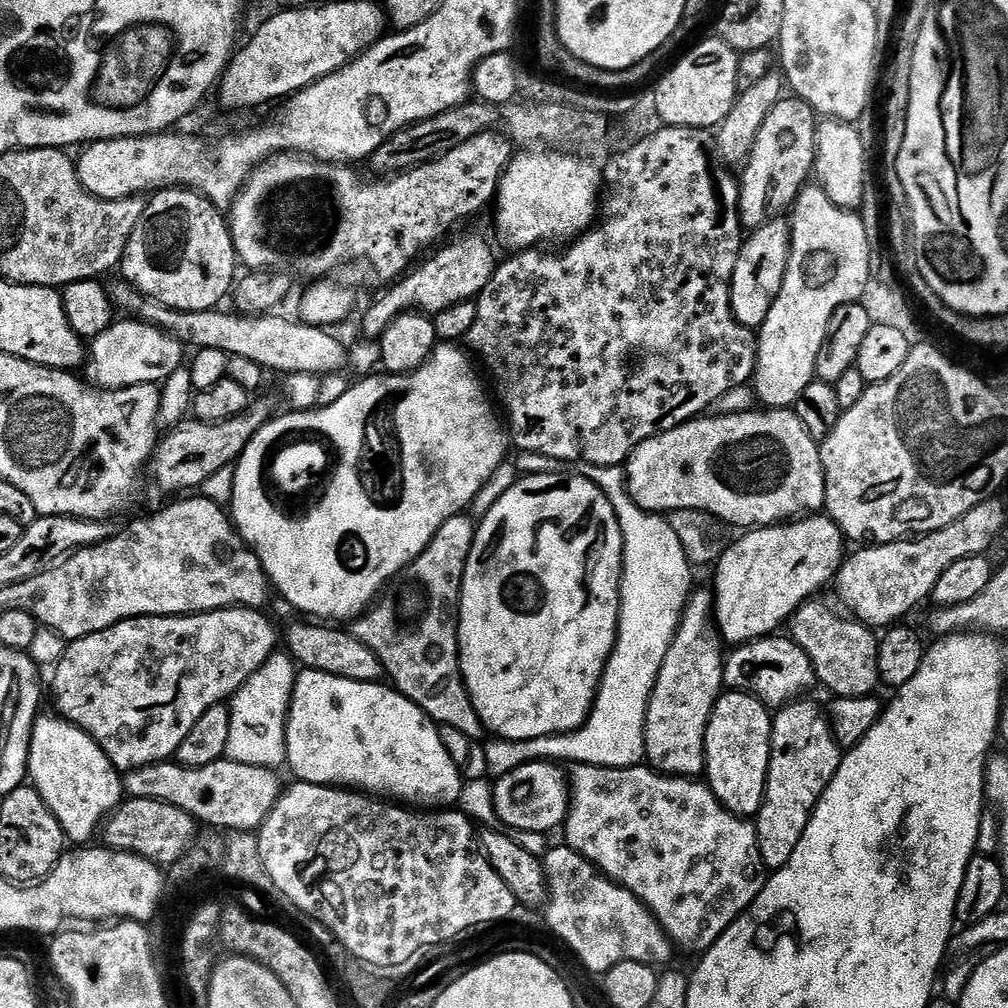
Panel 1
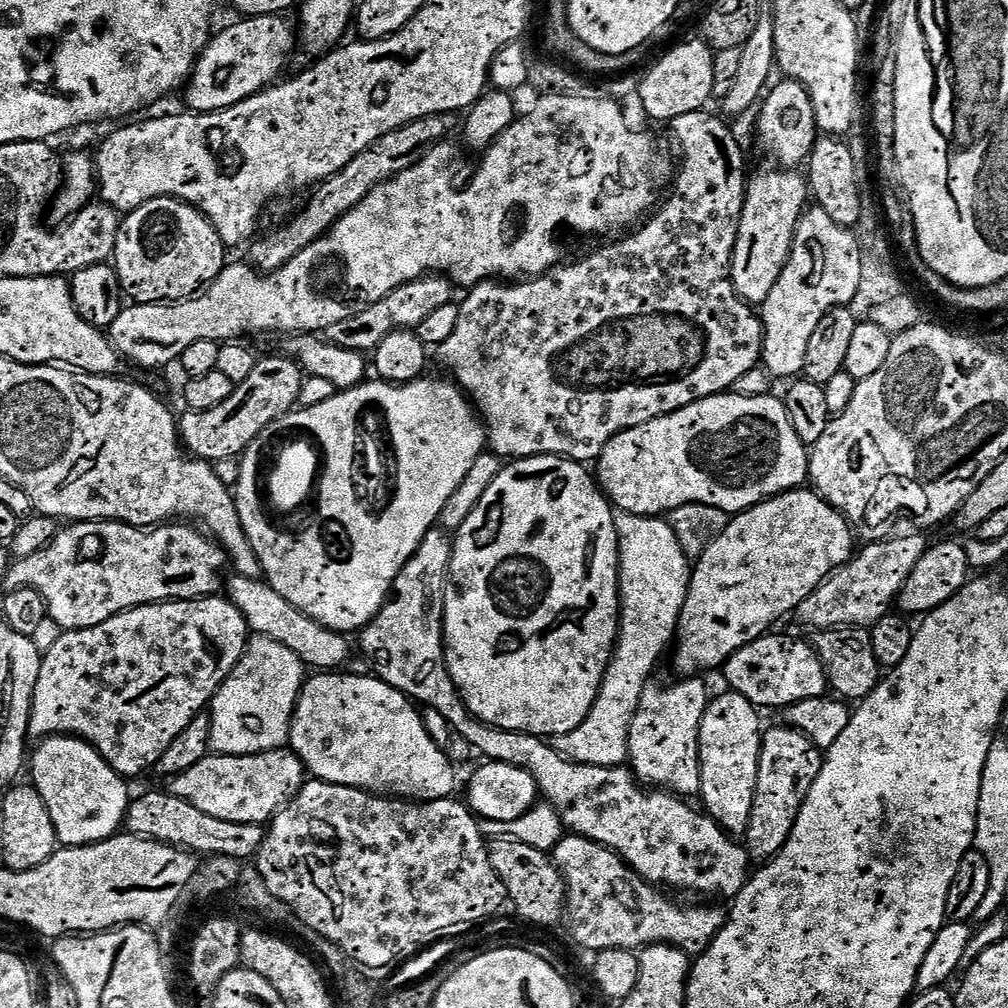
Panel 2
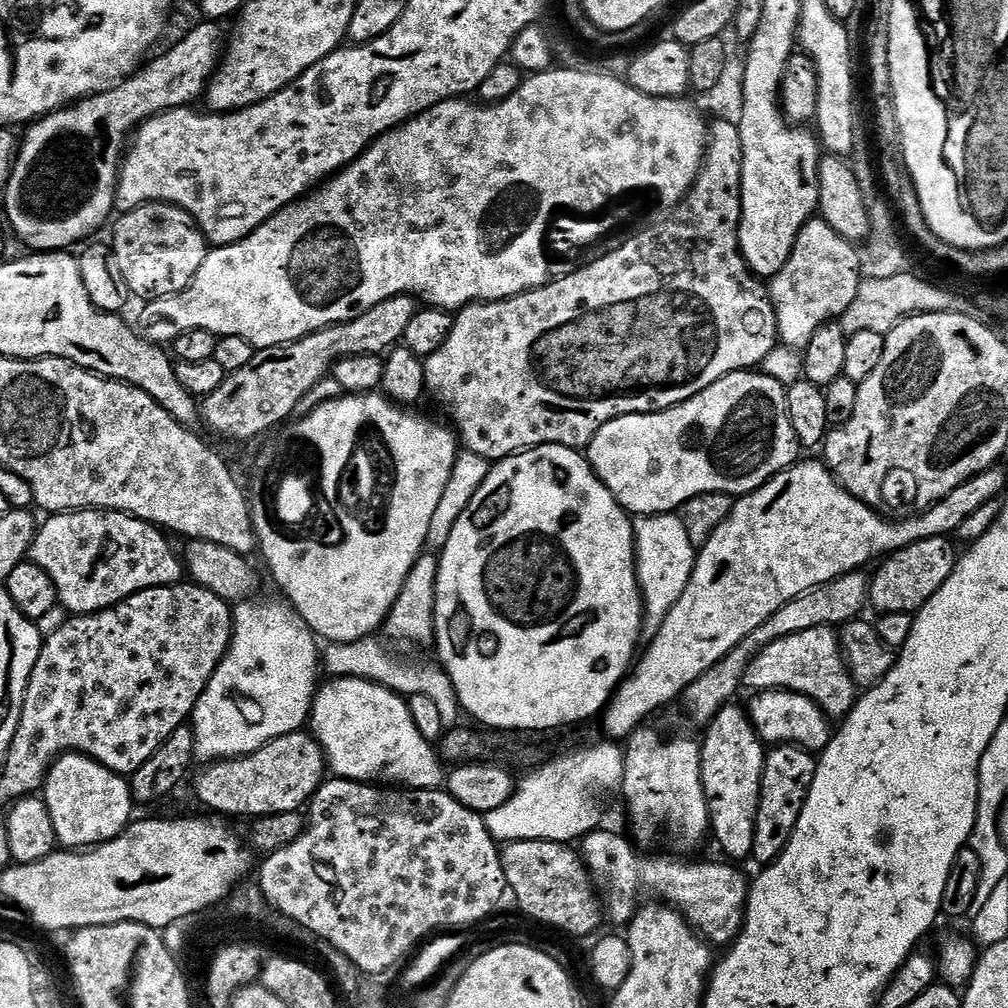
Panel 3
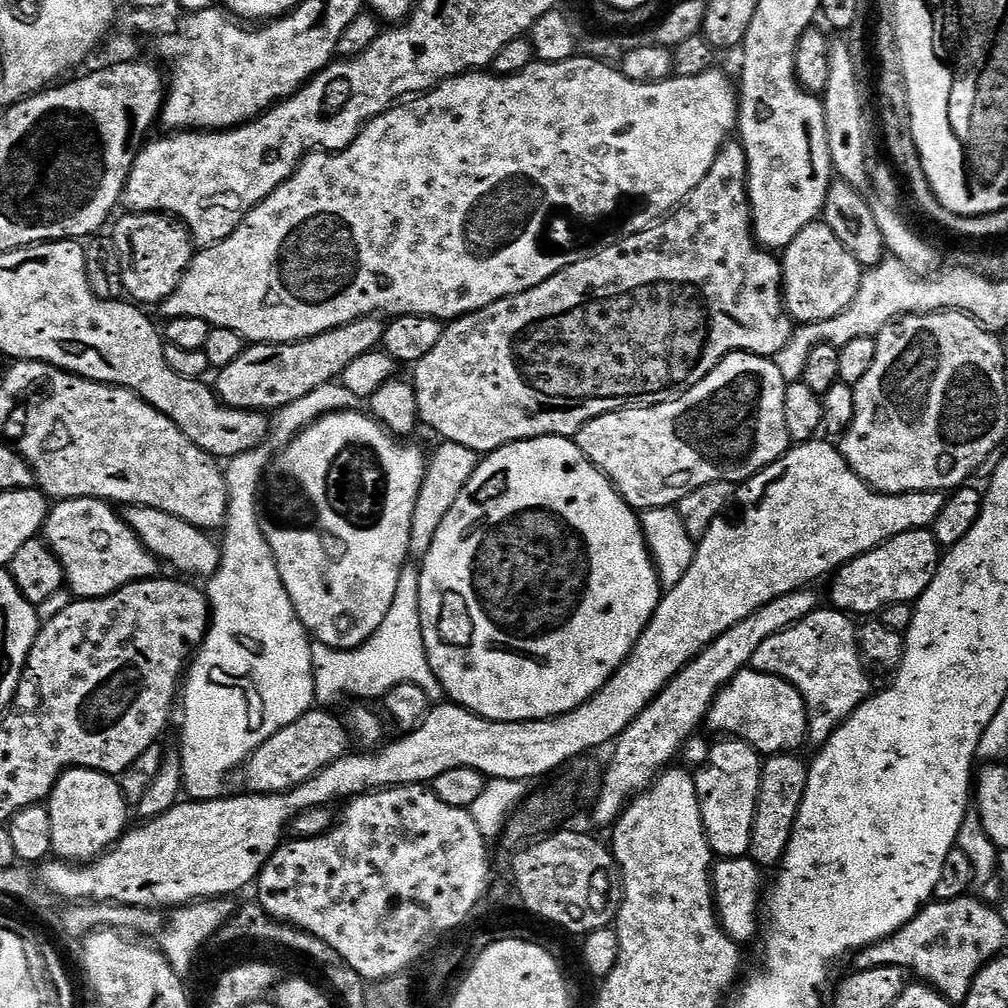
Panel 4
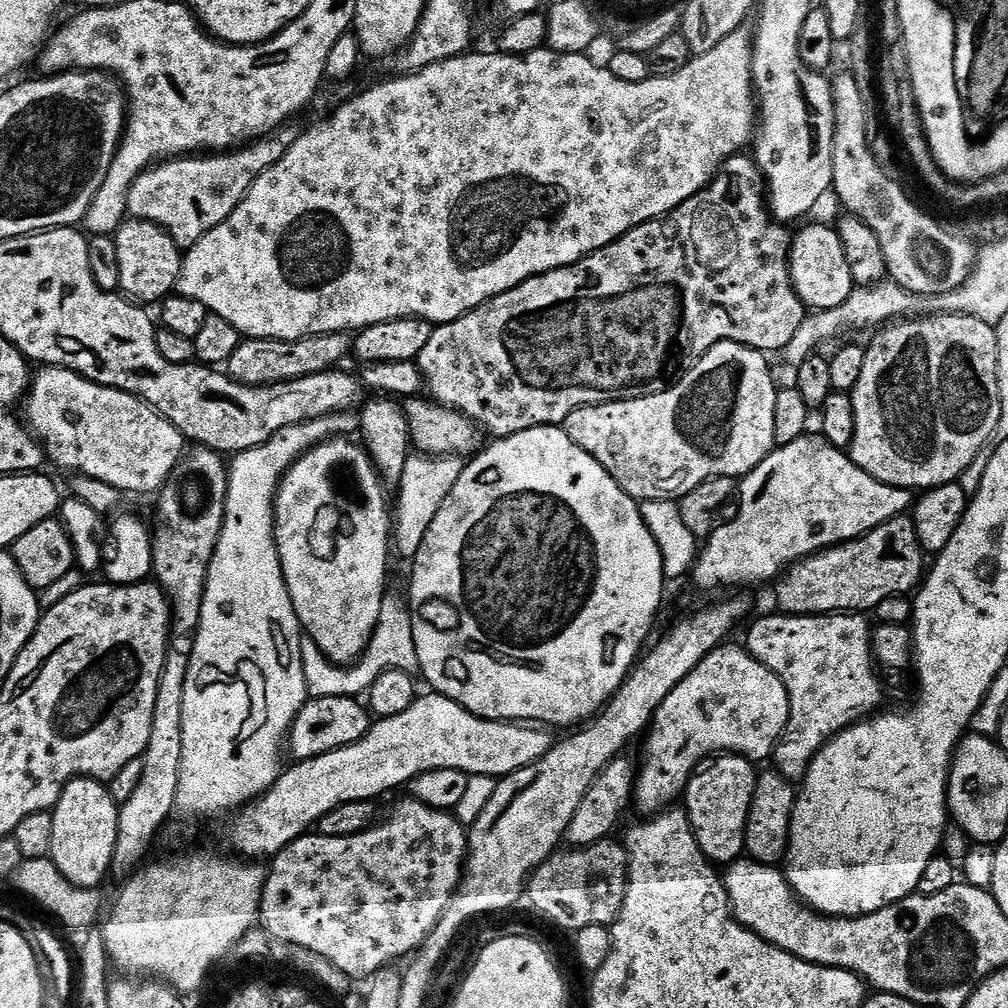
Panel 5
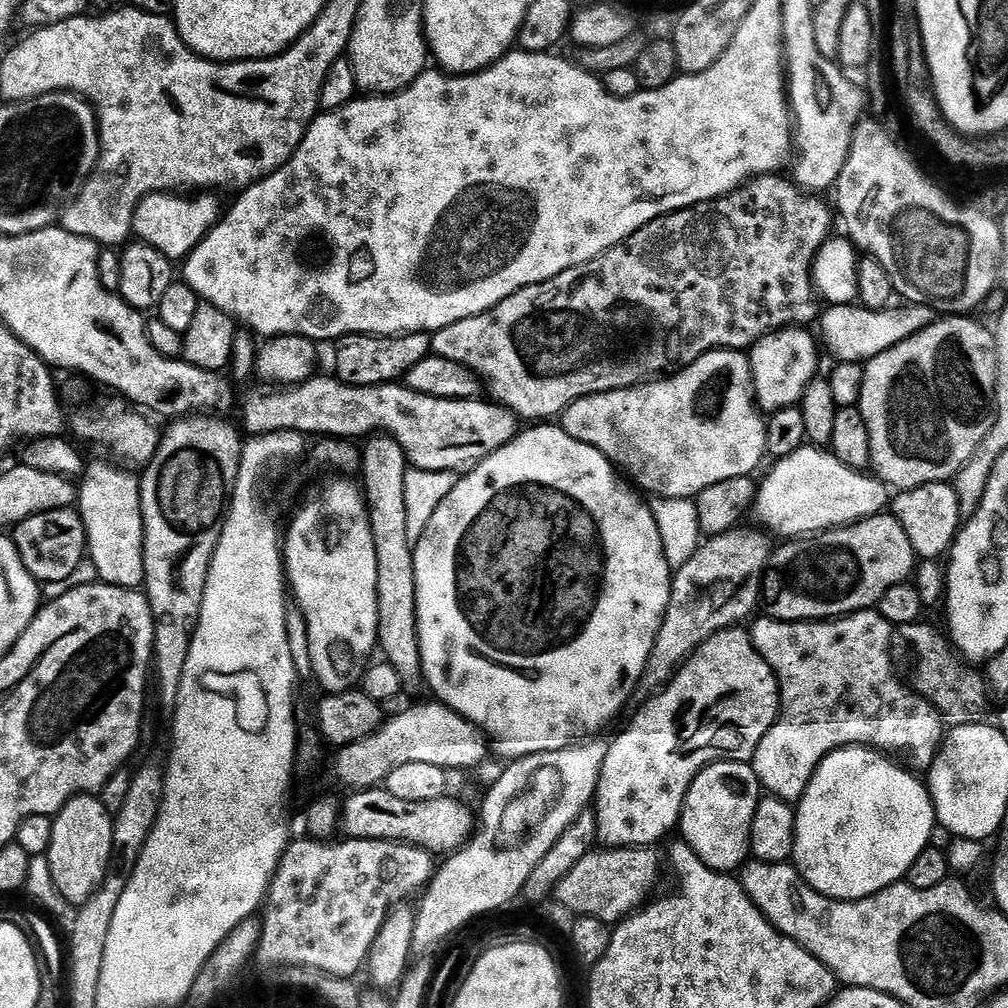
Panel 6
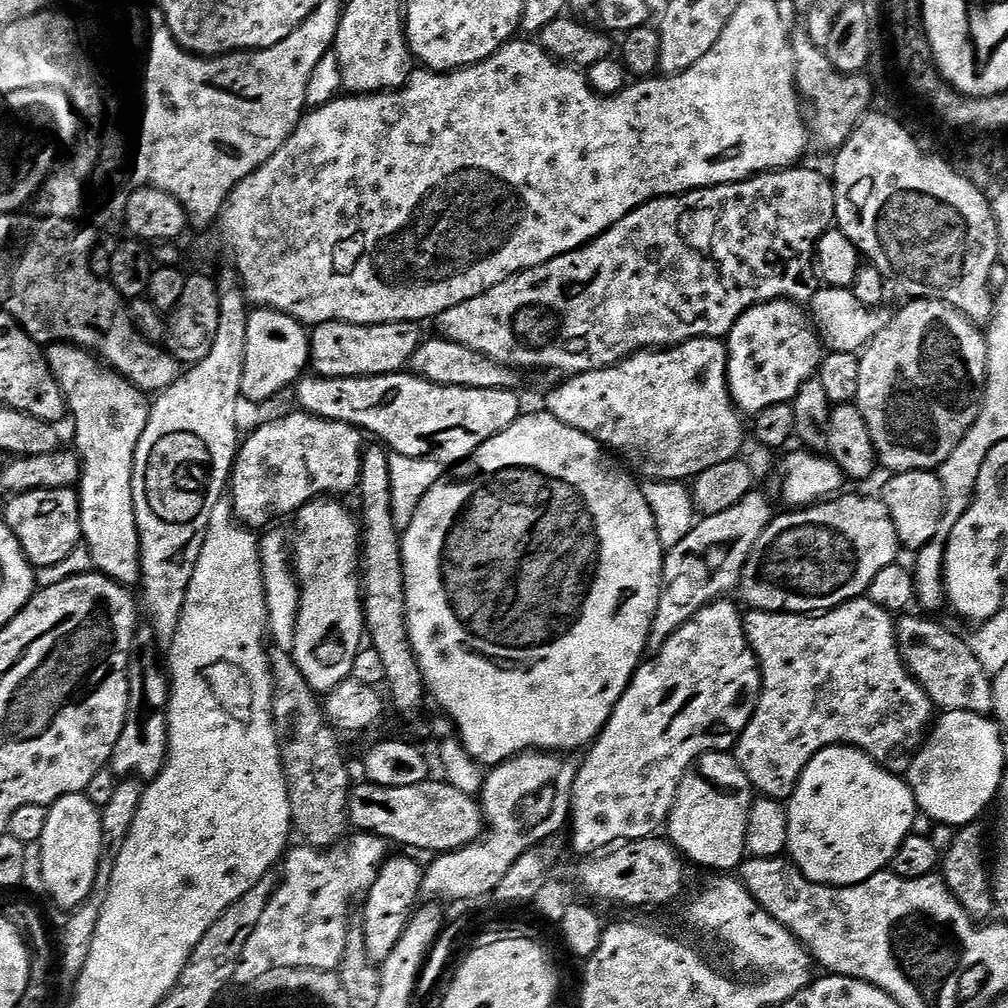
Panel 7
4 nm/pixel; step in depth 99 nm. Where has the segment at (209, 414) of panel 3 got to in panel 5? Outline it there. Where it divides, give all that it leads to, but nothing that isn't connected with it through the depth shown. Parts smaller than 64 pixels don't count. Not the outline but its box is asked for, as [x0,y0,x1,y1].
[226,332,350,385]

